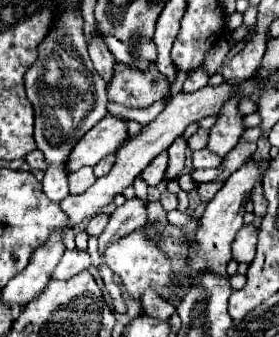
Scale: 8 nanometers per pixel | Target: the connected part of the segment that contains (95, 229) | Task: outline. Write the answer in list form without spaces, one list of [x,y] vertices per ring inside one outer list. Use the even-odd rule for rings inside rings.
[[[100,213],[100,215],[92,217],[90,223],[88,223],[88,227],[86,227],[88,235],[96,235],[96,237],[100,237],[100,233],[104,231],[104,227],[108,225],[108,219],[110,219],[108,213]]]

